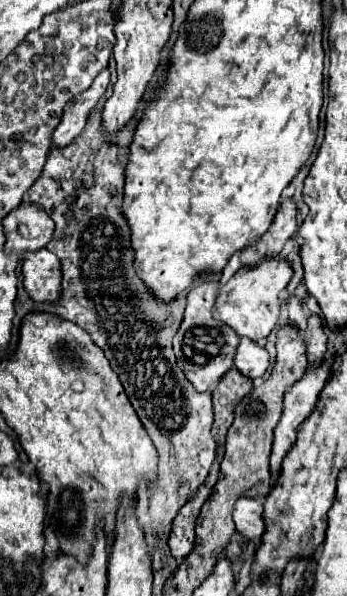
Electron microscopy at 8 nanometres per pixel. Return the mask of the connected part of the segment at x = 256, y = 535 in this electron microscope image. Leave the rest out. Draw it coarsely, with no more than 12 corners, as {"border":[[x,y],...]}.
{"border":[[241,498],[233,510],[237,532],[249,540],[265,534],[263,504]]}

